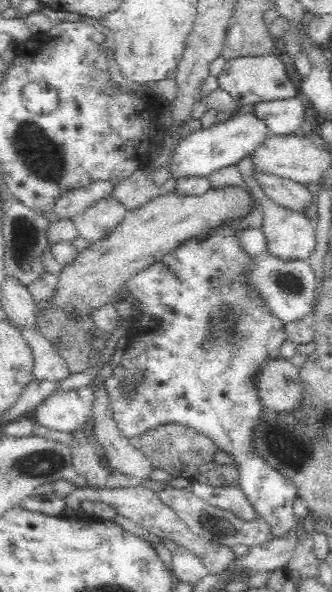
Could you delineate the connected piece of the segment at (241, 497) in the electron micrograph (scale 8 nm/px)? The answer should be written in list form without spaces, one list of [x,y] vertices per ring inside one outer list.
[[[192,484],[194,495],[202,498],[213,506],[220,506],[236,512],[245,518],[254,518],[257,515],[256,506],[251,498],[242,489],[242,486],[209,486]]]

